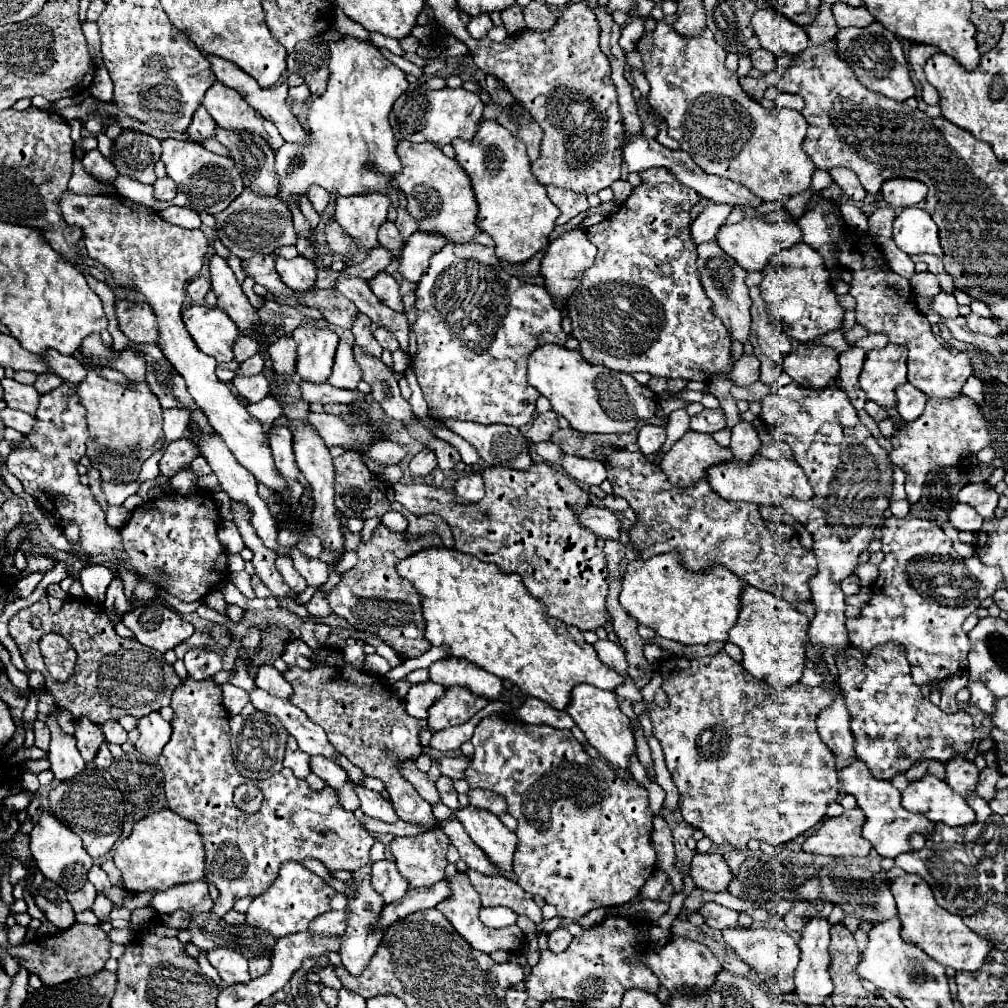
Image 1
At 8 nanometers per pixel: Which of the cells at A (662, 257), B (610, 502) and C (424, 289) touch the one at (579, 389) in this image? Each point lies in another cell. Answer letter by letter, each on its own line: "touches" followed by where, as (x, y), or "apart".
A: touches (601, 365)
B: apart
C: touches (527, 362)

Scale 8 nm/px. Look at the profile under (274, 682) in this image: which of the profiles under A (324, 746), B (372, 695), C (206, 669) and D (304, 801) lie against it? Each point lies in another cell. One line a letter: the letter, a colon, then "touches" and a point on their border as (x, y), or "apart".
A: touches (271, 693)
B: touches (289, 683)
C: apart
D: apart

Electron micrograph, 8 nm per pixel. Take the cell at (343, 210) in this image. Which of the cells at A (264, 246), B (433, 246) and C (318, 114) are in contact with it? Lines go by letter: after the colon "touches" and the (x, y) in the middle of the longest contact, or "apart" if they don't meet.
A: apart
B: apart
C: touches (368, 193)

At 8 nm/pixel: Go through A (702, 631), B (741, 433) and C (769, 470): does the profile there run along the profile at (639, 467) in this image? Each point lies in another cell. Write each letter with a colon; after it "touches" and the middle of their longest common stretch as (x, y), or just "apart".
A: touches (696, 570)
B: apart
C: touches (728, 499)

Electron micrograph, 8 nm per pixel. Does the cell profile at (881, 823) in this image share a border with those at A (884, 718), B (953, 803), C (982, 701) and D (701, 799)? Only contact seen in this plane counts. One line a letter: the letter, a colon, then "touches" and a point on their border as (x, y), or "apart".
A: touches (871, 771)
B: touches (914, 811)
C: apart
D: touches (838, 779)

